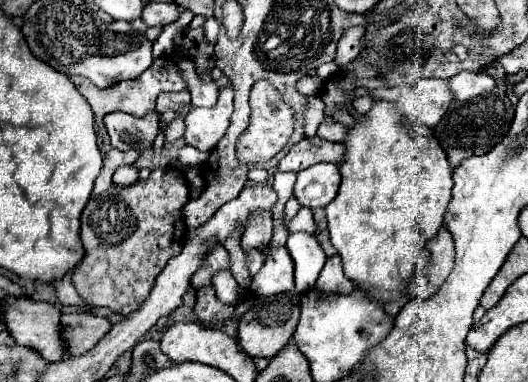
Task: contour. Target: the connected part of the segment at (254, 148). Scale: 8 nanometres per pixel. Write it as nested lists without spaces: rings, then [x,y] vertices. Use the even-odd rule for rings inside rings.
[[[262,79],[252,87],[252,119],[250,127],[244,135],[238,139],[238,159],[242,163],[258,163],[258,161],[268,161],[274,157],[292,137],[294,133],[294,109],[282,99],[282,93],[270,85],[270,81]],[[270,103],[278,105],[278,111],[270,109]]]

